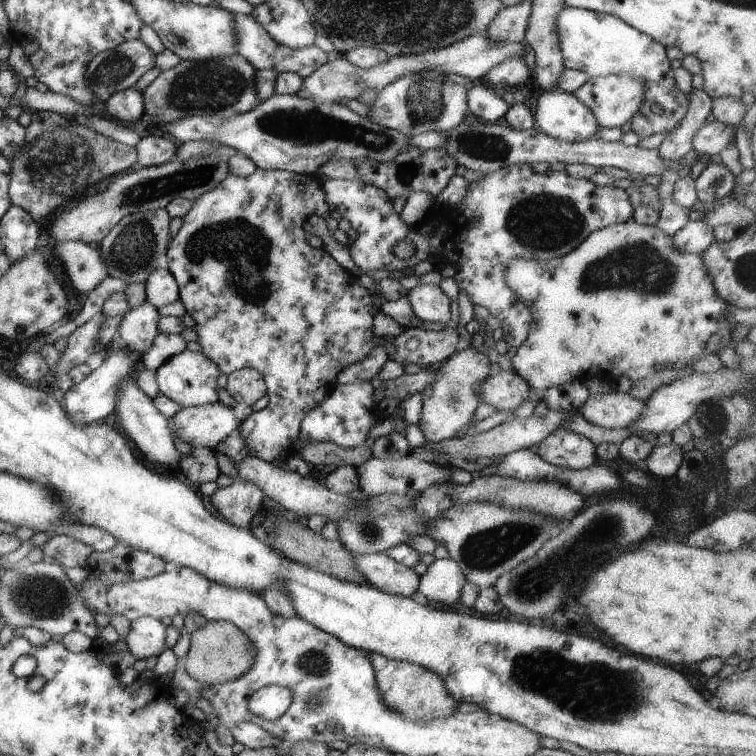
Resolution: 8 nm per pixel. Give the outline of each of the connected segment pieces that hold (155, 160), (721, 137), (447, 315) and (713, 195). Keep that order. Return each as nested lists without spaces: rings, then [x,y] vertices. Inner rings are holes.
[[[152,134],[152,136],[144,136],[135,148],[137,160],[130,169],[131,171],[169,162],[174,158],[178,147],[172,138],[166,135],[156,136],[156,134]]]
[[[704,122],[698,132],[692,138],[693,149],[699,156],[710,155],[715,158],[720,150],[734,138],[736,128],[732,125],[722,124],[722,122]]]
[[[419,284],[409,290],[408,300],[414,315],[423,321],[448,323],[451,319],[450,298],[436,284]]]
[[[712,162],[695,181],[696,196],[702,203],[714,200],[722,203],[733,195],[735,182],[736,178],[728,167]]]

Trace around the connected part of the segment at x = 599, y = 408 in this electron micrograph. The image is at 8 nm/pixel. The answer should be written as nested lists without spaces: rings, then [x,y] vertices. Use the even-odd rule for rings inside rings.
[[[618,391],[608,394],[591,395],[580,411],[581,416],[590,424],[606,429],[624,429],[644,412],[646,402],[638,400],[629,393]]]

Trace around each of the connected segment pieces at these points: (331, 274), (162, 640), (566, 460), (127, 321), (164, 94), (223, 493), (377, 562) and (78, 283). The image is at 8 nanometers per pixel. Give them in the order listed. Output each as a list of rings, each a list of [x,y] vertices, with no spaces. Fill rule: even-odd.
[[[259,167],[249,176],[235,176],[230,173],[229,176],[225,180],[222,180],[213,190],[202,194],[202,196],[194,200],[194,204],[190,206],[186,215],[182,216],[182,228],[180,228],[178,234],[172,238],[166,251],[170,273],[174,276],[181,294],[179,306],[180,308],[184,308],[186,313],[190,315],[196,323],[195,330],[198,334],[197,342],[202,346],[201,352],[217,364],[221,373],[230,375],[232,372],[245,367],[259,370],[259,374],[262,374],[264,378],[270,402],[268,402],[266,408],[258,412],[253,412],[253,414],[248,417],[243,417],[239,434],[240,437],[244,439],[244,442],[248,444],[251,456],[256,456],[270,463],[277,459],[286,460],[295,454],[293,447],[299,438],[301,423],[302,420],[304,420],[305,413],[308,412],[308,410],[312,410],[314,406],[318,406],[318,404],[326,398],[326,394],[332,391],[332,388],[337,384],[336,376],[340,374],[340,370],[344,370],[344,366],[351,366],[354,362],[364,360],[378,344],[382,344],[384,348],[386,348],[389,360],[394,360],[397,363],[408,362],[408,364],[413,364],[414,367],[417,368],[423,364],[433,365],[436,364],[436,362],[448,360],[458,352],[458,343],[462,340],[459,332],[453,327],[448,327],[438,332],[414,328],[409,330],[405,329],[400,336],[392,337],[388,342],[383,342],[382,337],[378,338],[378,336],[374,336],[373,319],[377,313],[374,306],[372,306],[374,296],[362,286],[358,277],[342,268],[323,248],[314,249],[310,246],[308,240],[306,240],[306,234],[303,230],[306,218],[313,215],[324,217],[331,212],[328,204],[326,204],[326,198],[324,198],[322,194],[322,182],[323,180],[318,174],[298,175],[289,171],[279,169],[265,170]]]
[[[140,616],[131,622],[124,641],[137,660],[158,657],[166,649],[166,626],[158,618]]]
[[[558,428],[538,444],[538,453],[549,464],[573,470],[593,466],[598,460],[592,440],[568,428]]]
[[[144,302],[132,308],[120,322],[120,336],[126,342],[126,347],[131,351],[139,352],[143,356],[154,343],[158,331],[161,315],[152,302]]]
[[[238,54],[207,61],[180,60],[170,70],[160,72],[158,78],[143,90],[144,113],[156,118],[160,124],[195,115],[226,120],[234,118],[249,112],[258,104],[257,72],[246,58]]]
[[[237,478],[228,488],[218,488],[210,500],[223,519],[233,526],[247,528],[263,510],[264,497],[258,486]]]
[[[356,554],[354,562],[365,581],[382,592],[406,598],[418,591],[421,576],[413,568],[395,562],[386,554]]]
[[[81,241],[52,243],[52,249],[78,293],[89,294],[107,278],[108,268],[98,249]]]

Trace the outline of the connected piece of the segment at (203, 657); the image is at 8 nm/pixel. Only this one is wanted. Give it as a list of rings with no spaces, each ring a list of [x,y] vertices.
[[[207,620],[204,626],[194,630],[190,636],[191,646],[183,659],[188,675],[200,683],[216,684],[240,678],[250,666],[256,664],[257,650],[252,642],[229,621]]]

